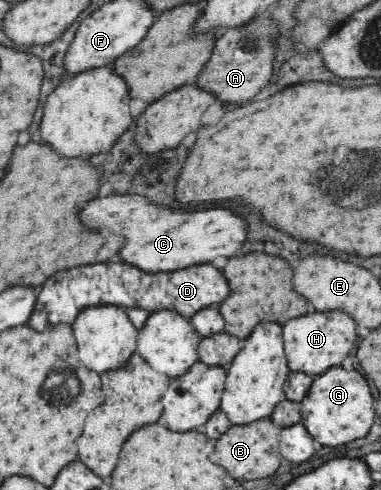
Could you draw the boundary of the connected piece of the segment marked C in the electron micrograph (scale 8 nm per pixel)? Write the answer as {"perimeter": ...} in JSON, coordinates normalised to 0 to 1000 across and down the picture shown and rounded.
{"perimeter":[[[323,396],[323,400],[286,400],[286,404],[255,404],[239,408],[218,433],[207,437],[213,453],[239,465],[281,465],[291,473],[312,473],[328,482],[328,502],[318,506],[312,522],[323,535],[349,539],[381,555],[449,555],[475,551],[507,539],[528,535],[559,535],[570,522],[617,522],[643,490],[648,490],[648,457],[638,445],[627,445],[622,433],[601,424],[549,424],[528,433],[475,433],[475,429],[449,429],[449,424],[423,424],[396,412],[386,412],[375,400],[349,400],[349,396]]]}

